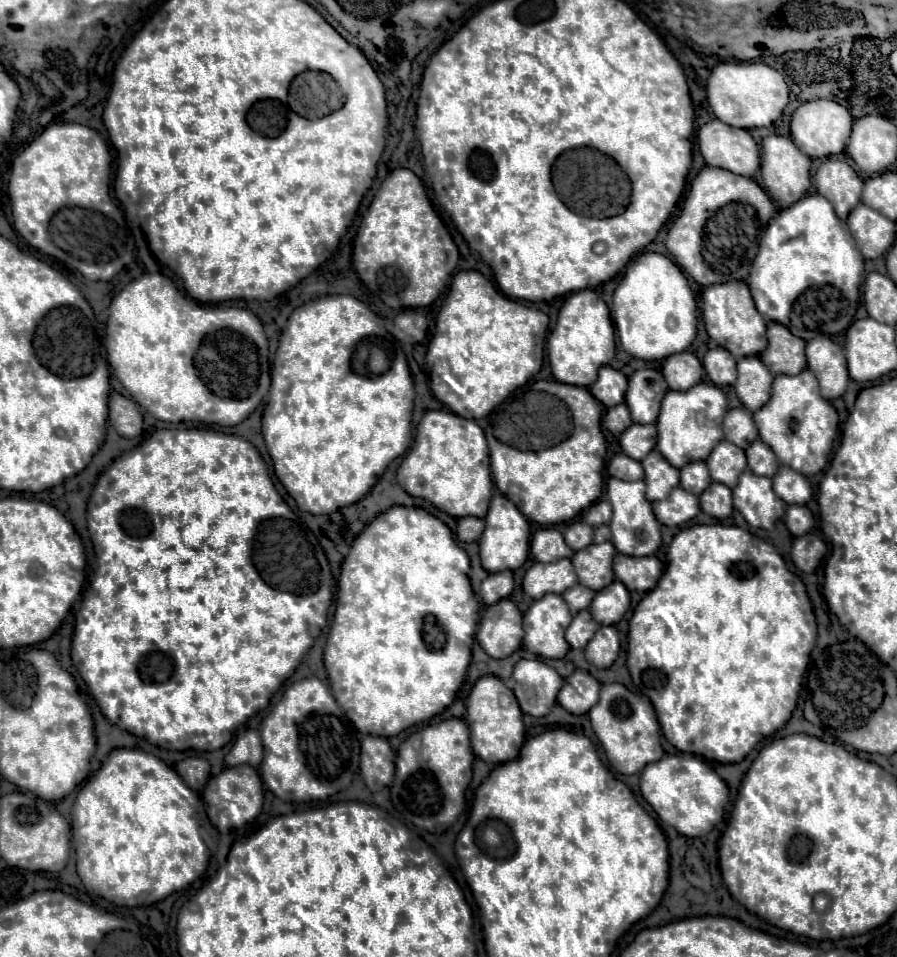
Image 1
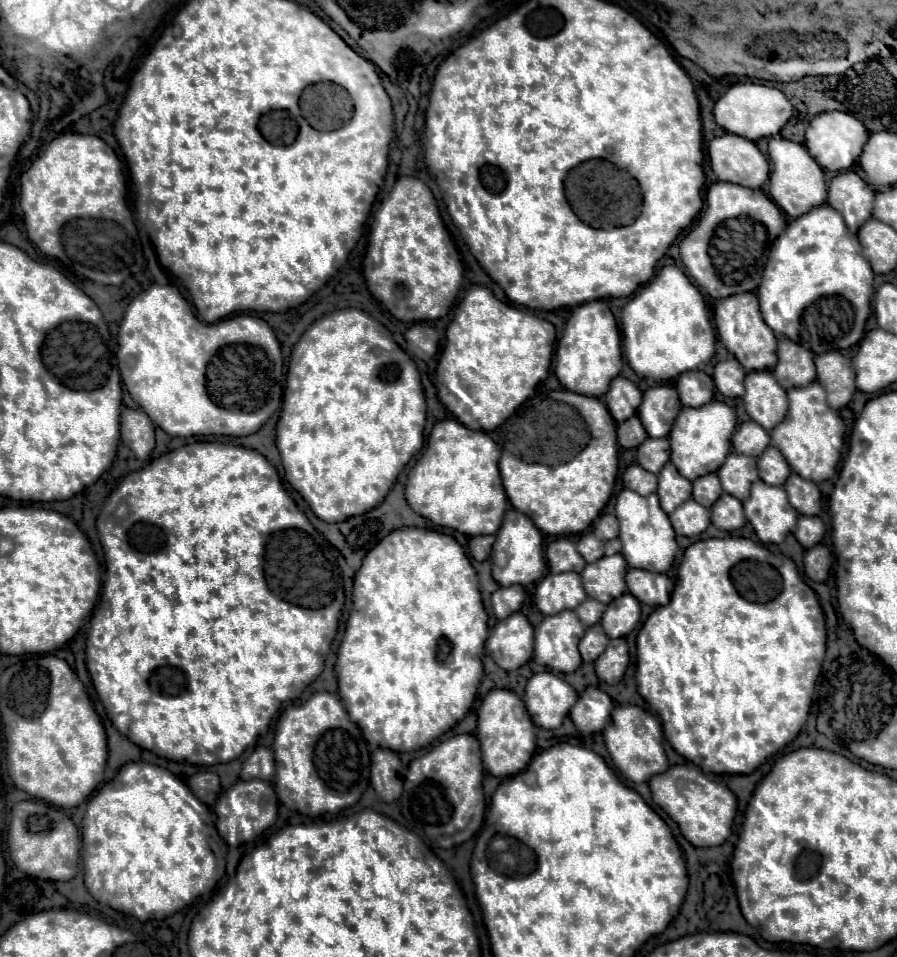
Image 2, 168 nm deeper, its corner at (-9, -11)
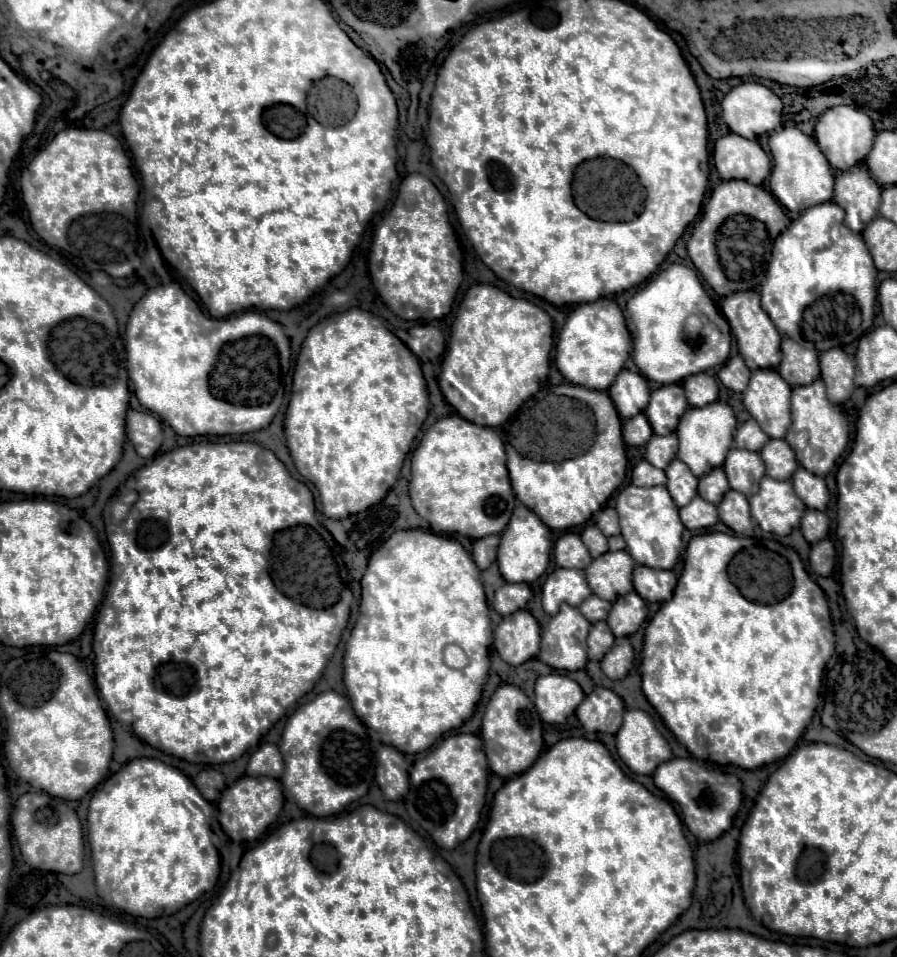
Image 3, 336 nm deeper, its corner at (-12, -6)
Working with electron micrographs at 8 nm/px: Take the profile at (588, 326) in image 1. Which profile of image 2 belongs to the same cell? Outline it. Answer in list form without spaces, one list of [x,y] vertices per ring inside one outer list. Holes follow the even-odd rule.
[[[602,300],[580,304],[566,322],[564,334],[556,348],[554,372],[560,384],[570,392],[602,398],[606,394],[610,380],[618,376],[620,370],[622,370],[622,344],[614,314]]]

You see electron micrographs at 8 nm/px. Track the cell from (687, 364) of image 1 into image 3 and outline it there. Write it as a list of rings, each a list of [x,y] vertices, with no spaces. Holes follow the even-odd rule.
[[[707,373],[691,375],[689,379],[683,381],[683,387],[685,387],[685,395],[691,407],[705,407],[717,401],[717,393],[719,393],[717,381]]]

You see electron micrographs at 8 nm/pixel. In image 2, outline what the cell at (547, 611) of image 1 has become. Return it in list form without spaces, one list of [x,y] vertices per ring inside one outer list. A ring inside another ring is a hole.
[[[574,610],[546,616],[534,634],[534,662],[552,672],[574,672],[582,664],[578,640],[584,636],[584,630]]]

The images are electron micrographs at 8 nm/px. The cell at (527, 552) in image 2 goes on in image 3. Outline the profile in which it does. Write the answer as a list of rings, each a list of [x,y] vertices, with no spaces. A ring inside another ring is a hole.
[[[525,505],[515,507],[509,527],[501,533],[501,545],[497,553],[499,571],[507,583],[533,583],[545,573],[549,565],[549,553],[551,553],[549,533],[551,533],[549,527],[545,527],[541,519],[533,515],[533,511],[529,511]]]

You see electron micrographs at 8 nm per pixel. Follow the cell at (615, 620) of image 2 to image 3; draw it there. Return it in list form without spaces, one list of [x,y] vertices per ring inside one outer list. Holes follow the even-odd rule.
[[[631,591],[629,595],[623,595],[613,603],[607,623],[615,637],[627,637],[641,627],[645,617],[647,617],[647,603],[635,591]]]

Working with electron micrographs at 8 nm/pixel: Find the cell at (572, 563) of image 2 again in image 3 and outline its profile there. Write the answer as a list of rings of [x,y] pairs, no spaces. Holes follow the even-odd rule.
[[[565,533],[563,537],[559,537],[553,549],[553,555],[555,555],[557,567],[569,567],[569,569],[571,567],[585,569],[593,559],[589,555],[589,549],[581,541],[581,537],[575,533]]]

